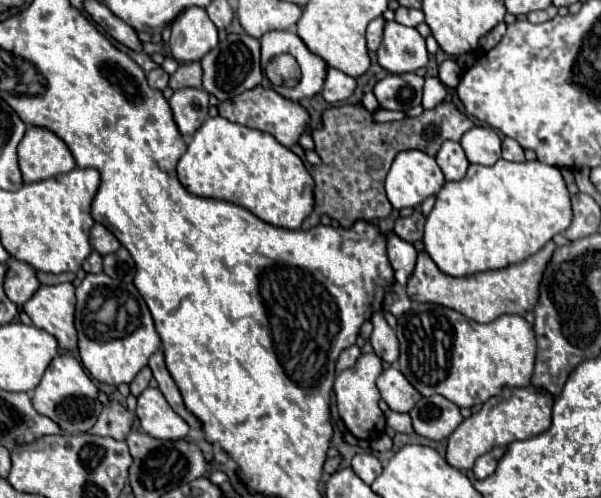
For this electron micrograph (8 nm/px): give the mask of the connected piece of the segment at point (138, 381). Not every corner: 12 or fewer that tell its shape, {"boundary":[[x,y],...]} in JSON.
{"boundary":[[148,366],[138,372],[130,382],[132,396],[138,396],[148,388],[152,378]]}

